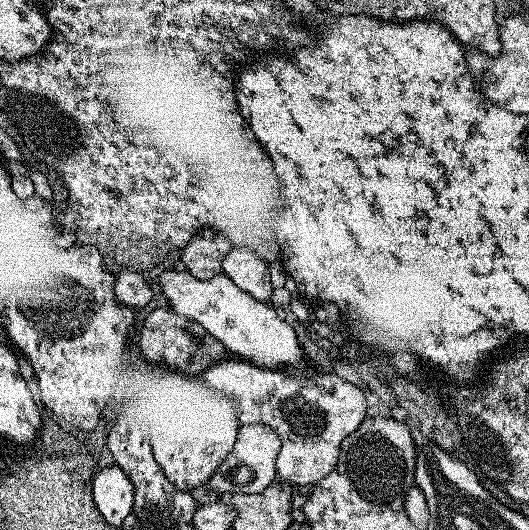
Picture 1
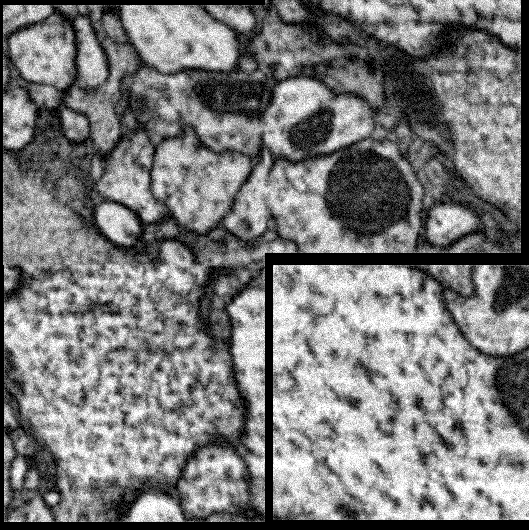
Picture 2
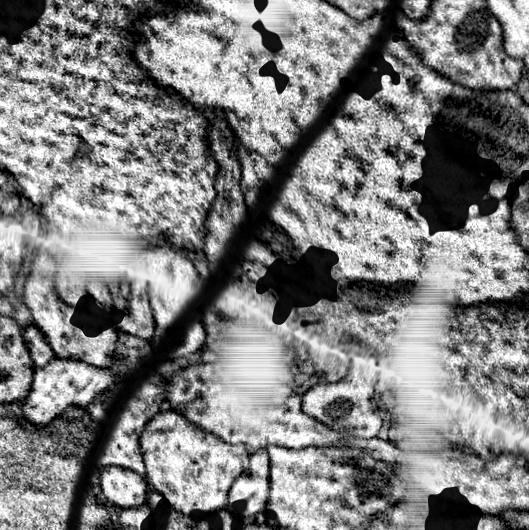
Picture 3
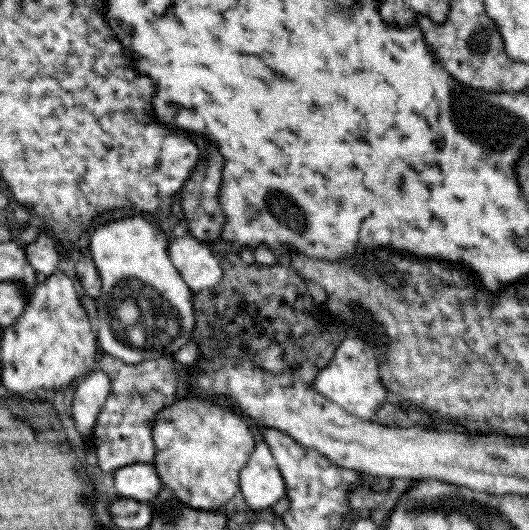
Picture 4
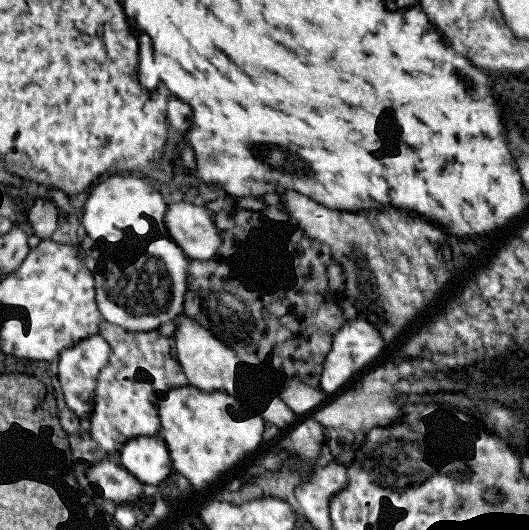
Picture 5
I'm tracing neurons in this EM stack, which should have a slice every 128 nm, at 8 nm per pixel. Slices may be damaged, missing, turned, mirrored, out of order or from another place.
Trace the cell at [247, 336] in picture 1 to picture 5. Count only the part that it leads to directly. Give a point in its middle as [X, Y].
[125, 216]

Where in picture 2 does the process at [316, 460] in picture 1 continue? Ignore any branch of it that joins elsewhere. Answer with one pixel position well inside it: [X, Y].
[306, 119]

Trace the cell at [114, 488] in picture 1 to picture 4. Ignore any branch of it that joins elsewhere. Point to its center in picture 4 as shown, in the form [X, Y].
[141, 482]

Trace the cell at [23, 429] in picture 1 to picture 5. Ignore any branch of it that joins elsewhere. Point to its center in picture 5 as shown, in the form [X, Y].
[47, 306]

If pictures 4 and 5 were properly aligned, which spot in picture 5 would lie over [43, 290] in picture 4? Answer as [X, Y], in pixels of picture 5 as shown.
[39, 254]

